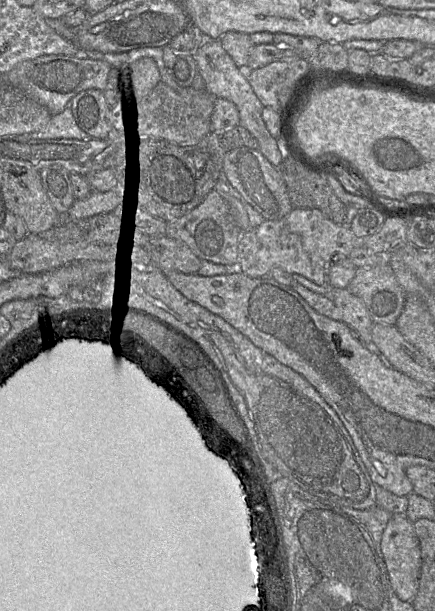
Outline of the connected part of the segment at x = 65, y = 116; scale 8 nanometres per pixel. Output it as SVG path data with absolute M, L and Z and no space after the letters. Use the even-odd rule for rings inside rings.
M70 107L51 116L50 121L40 130L31 133L37 139L78 139L91 140L76 123Z

